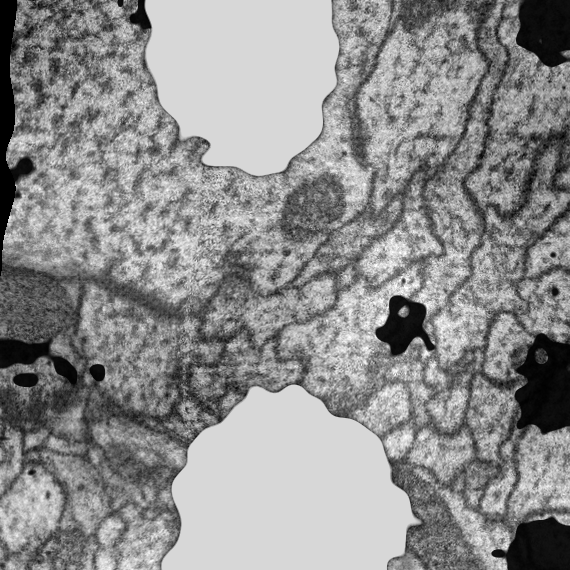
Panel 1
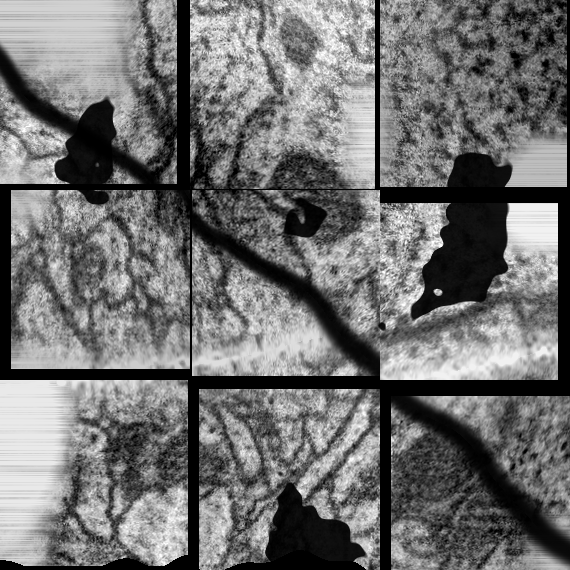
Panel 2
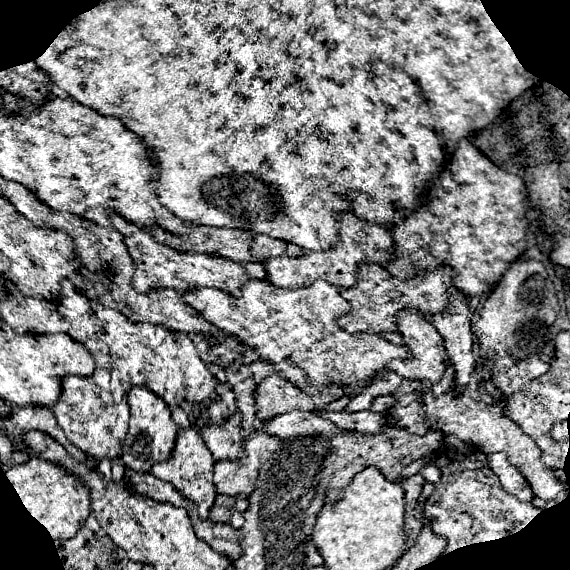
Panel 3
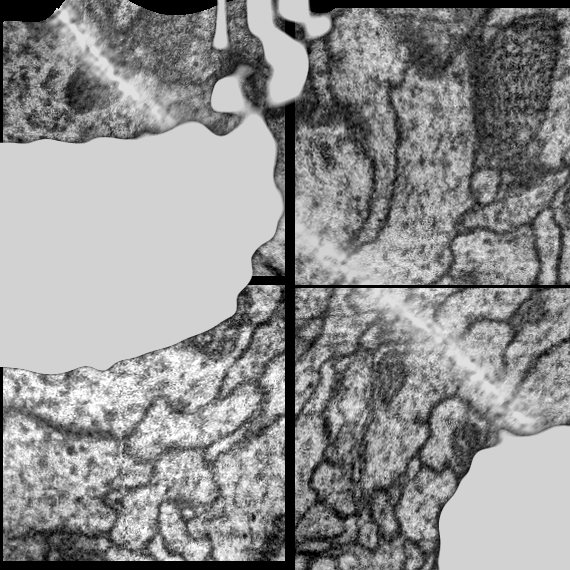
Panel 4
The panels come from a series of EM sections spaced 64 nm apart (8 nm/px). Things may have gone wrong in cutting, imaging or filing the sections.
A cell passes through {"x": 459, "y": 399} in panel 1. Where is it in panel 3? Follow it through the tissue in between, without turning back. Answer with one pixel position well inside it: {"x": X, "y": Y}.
{"x": 226, "y": 440}

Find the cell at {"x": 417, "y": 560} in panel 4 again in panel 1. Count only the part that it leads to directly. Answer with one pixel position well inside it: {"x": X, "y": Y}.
{"x": 477, "y": 476}

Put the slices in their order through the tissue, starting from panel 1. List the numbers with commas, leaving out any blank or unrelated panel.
1, 3, 2, 4

